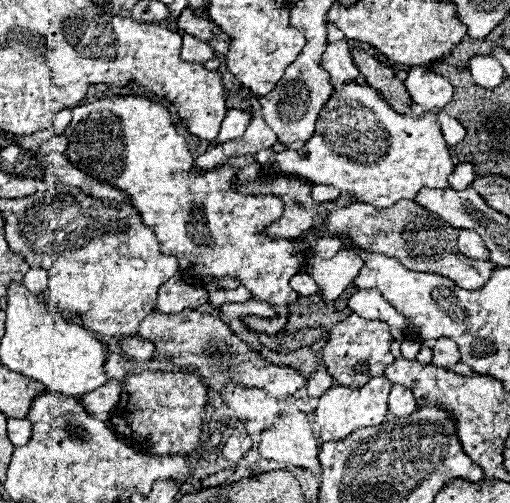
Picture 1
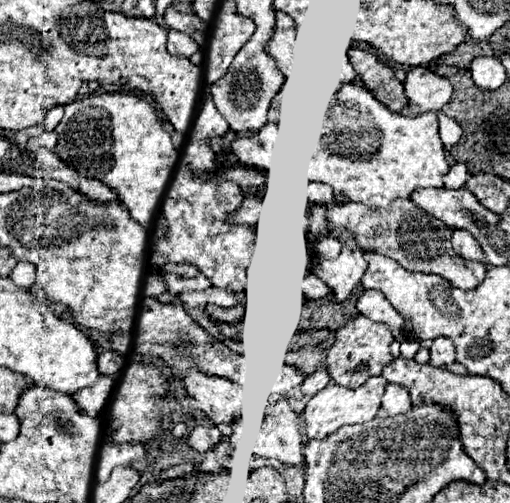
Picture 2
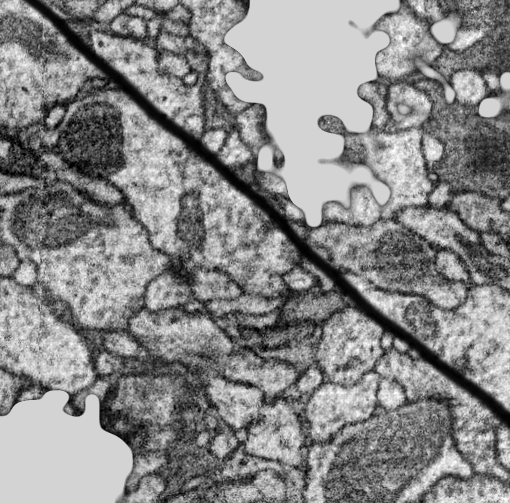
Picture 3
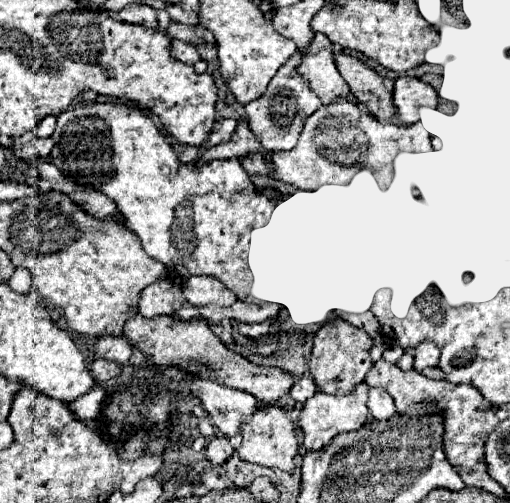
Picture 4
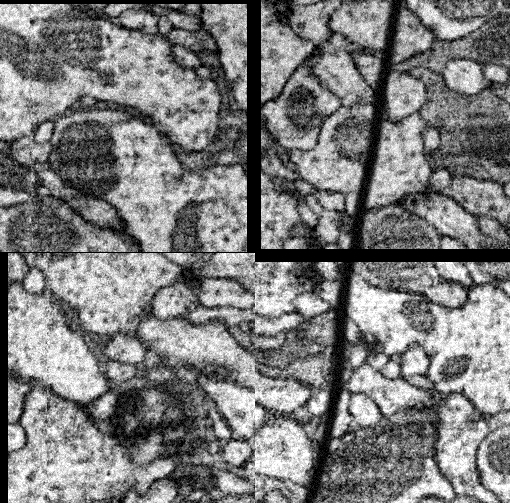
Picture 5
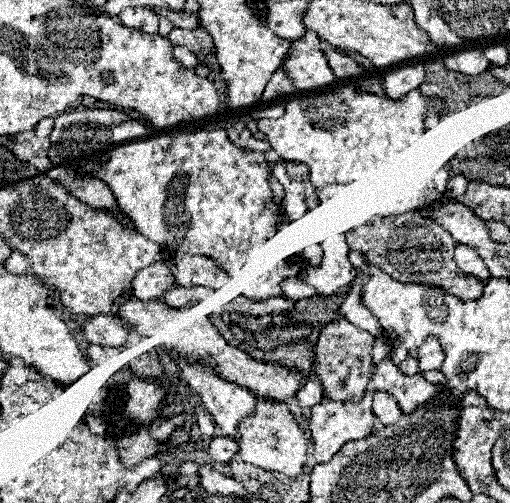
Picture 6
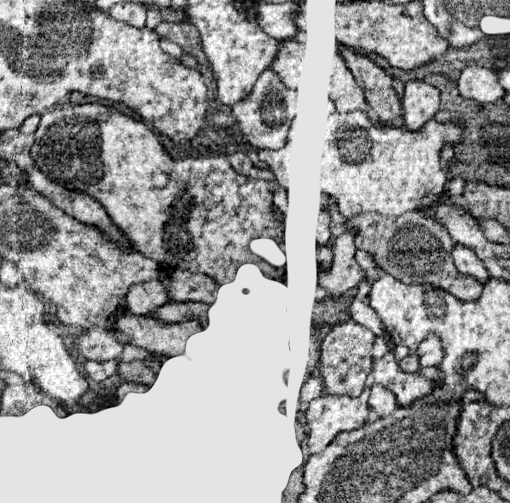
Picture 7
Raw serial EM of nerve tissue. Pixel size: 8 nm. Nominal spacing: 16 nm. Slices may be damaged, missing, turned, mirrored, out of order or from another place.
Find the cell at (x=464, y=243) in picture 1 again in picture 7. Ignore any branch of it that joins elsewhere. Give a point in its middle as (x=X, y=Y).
(x=467, y=261)

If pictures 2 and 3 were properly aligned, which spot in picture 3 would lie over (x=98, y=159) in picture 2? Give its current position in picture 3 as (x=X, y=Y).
(x=103, y=157)

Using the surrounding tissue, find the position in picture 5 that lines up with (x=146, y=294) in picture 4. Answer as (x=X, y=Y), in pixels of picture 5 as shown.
(x=160, y=296)

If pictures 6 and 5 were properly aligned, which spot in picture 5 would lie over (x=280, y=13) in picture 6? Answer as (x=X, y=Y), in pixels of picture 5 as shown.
(x=303, y=15)

